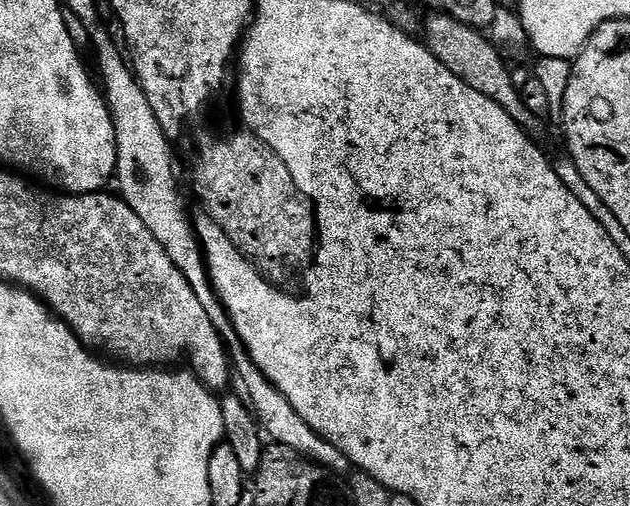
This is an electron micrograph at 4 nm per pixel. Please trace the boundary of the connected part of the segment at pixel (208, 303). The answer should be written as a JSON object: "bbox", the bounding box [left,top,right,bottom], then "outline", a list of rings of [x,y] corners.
{"bbox":[89,26,350,476],"outline":[[[101,26],[95,27],[90,32],[89,38],[93,41],[94,52],[97,53],[97,70],[101,73],[99,82],[103,87],[103,97],[109,106],[111,120],[115,124],[115,140],[117,141],[116,193],[129,205],[131,212],[135,212],[135,216],[139,216],[139,220],[143,220],[143,224],[147,224],[151,236],[155,236],[155,240],[159,240],[159,244],[163,244],[163,252],[167,252],[167,256],[171,256],[171,264],[175,264],[175,268],[179,268],[179,272],[183,272],[183,276],[187,278],[187,284],[191,284],[191,289],[195,292],[196,298],[203,304],[207,316],[211,316],[211,324],[215,324],[219,336],[225,341],[225,349],[229,352],[232,373],[235,375],[236,381],[237,378],[241,381],[241,386],[245,389],[243,391],[244,397],[253,413],[256,414],[262,431],[276,445],[295,448],[295,452],[299,452],[304,458],[313,459],[320,466],[325,466],[338,476],[344,475],[344,470],[348,471],[350,465],[343,456],[343,452],[339,452],[339,448],[335,448],[335,444],[323,440],[323,436],[319,436],[315,432],[315,428],[311,428],[311,424],[307,424],[307,420],[303,420],[303,416],[299,416],[299,412],[295,412],[295,408],[291,408],[291,400],[287,400],[287,396],[283,396],[283,392],[279,392],[279,388],[275,388],[275,384],[271,384],[271,380],[267,380],[267,376],[263,376],[263,372],[259,372],[259,368],[246,352],[245,345],[239,340],[231,320],[225,315],[223,304],[217,298],[217,293],[213,291],[209,272],[205,269],[205,255],[201,253],[201,242],[197,239],[197,227],[194,219],[191,214],[189,218],[189,210],[185,207],[185,198],[177,191],[177,166],[173,163],[174,143],[167,137],[164,128],[159,124],[140,82],[137,81],[137,75],[133,73],[130,63],[123,57],[122,47],[119,42],[119,47],[117,47],[116,40]]]}

